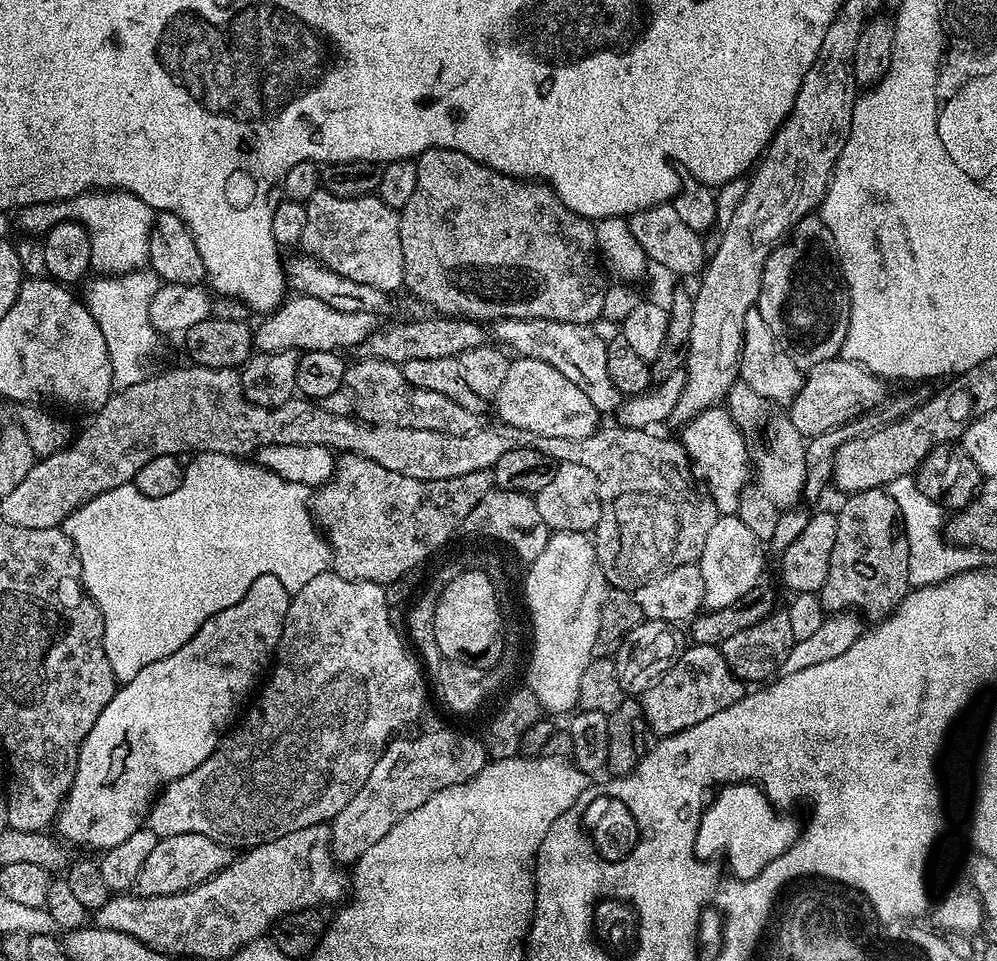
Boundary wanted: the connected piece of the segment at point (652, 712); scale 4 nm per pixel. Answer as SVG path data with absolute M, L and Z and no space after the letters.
M693 643L685 647L684 653L660 680L656 680L639 697L649 733L653 737L673 736L690 726L706 722L718 710L726 710L742 695L741 681L737 680L726 658L717 645Z

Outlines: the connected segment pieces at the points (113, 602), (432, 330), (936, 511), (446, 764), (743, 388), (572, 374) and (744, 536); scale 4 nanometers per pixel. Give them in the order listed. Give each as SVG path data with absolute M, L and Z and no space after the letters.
M202 452L191 457L187 461L184 470L184 481L174 494L166 494L166 498L146 498L136 489L135 483L123 484L114 490L106 490L98 494L95 500L88 500L80 508L76 508L66 517L63 525L66 527L68 537L76 545L76 553L80 556L80 579L85 592L92 597L92 600L100 608L104 619L104 649L106 658L110 662L110 670L114 670L117 681L123 682L134 678L138 670L150 666L150 662L158 662L158 658L166 658L178 650L178 646L186 646L190 638L214 614L227 610L244 597L246 590L262 574L274 574L282 586L286 586L289 594L295 594L310 582L310 578L318 578L318 574L329 571L332 563L332 546L322 535L310 507L310 490L298 482L286 482L286 478L278 478L278 474L271 472L269 468L262 468L252 462L245 462L243 459L218 454L217 452Z
M436 316L434 320L412 320L409 324L377 327L368 333L362 345L363 355L403 366L414 358L459 358L466 350L474 350L486 342L485 328L479 321L457 316Z
M912 476L898 478L887 485L886 490L896 499L904 537L908 539L908 579L913 585L938 584L960 572L969 572L971 568L981 567L981 553L971 548L962 548L959 544L953 544L946 539L945 509L930 502L930 498L926 498L926 494L922 494L922 490L916 488Z
M440 728L437 732L424 732L413 740L396 738L384 749L370 778L342 806L342 810L330 822L332 830L332 854L344 866L355 865L357 860L374 846L406 814L418 810L434 794L473 780L490 757L483 739L475 740L464 732L452 728Z
M743 382L732 385L726 397L726 407L748 444L755 483L766 490L766 495L782 510L799 505L796 503L800 495L805 495L808 483L806 440L798 430L794 430L791 415L781 405L762 398L762 394L754 394L754 390Z
M510 318L495 321L494 328L497 338L501 340L497 341L505 349L511 350L517 357L537 359L554 366L555 370L570 378L590 398L601 414L615 413L620 407L622 393L614 386L614 378L610 378L610 366L606 366L608 340L600 337L595 327L553 320Z
M736 515L717 518L714 526L710 526L710 534L706 534L706 546L702 546L698 561L704 583L703 607L708 610L730 607L750 594L761 583L764 548L760 539Z

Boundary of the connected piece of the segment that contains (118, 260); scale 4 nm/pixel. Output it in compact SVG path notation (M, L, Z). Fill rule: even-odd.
M89 190L72 200L55 200L53 204L32 204L19 209L20 224L28 234L43 234L67 220L76 220L90 234L92 268L106 276L143 269L148 263L148 243L152 233L154 210L129 192Z

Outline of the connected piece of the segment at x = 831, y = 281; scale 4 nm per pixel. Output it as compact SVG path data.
M819 215L803 216L790 233L791 238L776 245L764 267L762 286L756 299L756 309L768 323L774 338L792 355L801 370L814 367L818 362L835 360L844 351L846 330L850 318L850 298L844 273L837 263L836 247L826 222Z

